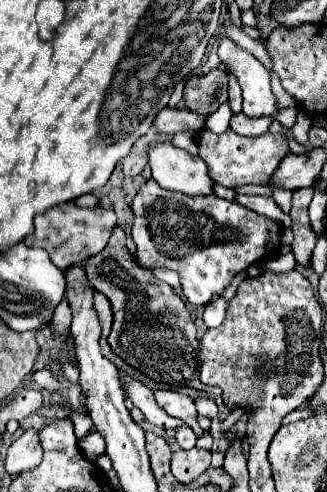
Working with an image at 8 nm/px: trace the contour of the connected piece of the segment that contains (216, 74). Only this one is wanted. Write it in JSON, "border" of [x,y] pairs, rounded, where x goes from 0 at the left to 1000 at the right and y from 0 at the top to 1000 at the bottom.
{"border":[[[657,138],[627,154],[578,159],[566,167],[566,215],[584,228],[639,236],[682,207],[694,207],[694,150],[682,138]]]}

